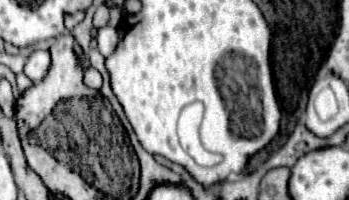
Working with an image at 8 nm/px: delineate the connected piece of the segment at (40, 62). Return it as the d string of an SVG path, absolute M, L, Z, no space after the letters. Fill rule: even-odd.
M36 50L32 52L32 56L28 58L26 66L24 66L24 74L32 80L32 82L38 82L46 76L50 68L50 52L46 50Z

